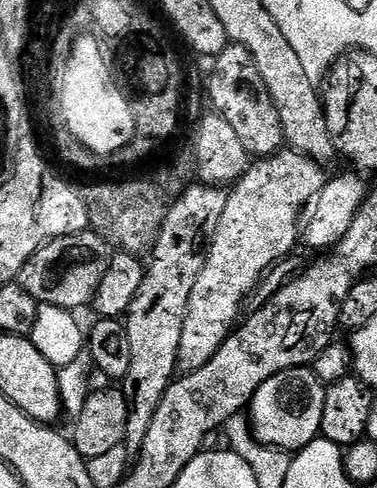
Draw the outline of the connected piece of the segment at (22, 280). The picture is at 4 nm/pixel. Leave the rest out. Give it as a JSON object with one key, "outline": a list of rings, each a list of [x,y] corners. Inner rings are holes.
{"outline":[[[89,230],[63,236],[44,244],[22,266],[18,282],[35,298],[37,304],[79,310],[93,303],[99,284],[107,272],[110,259],[109,245],[102,237]]]}

